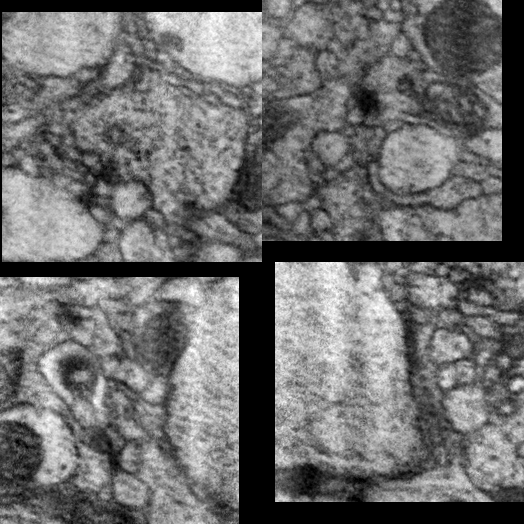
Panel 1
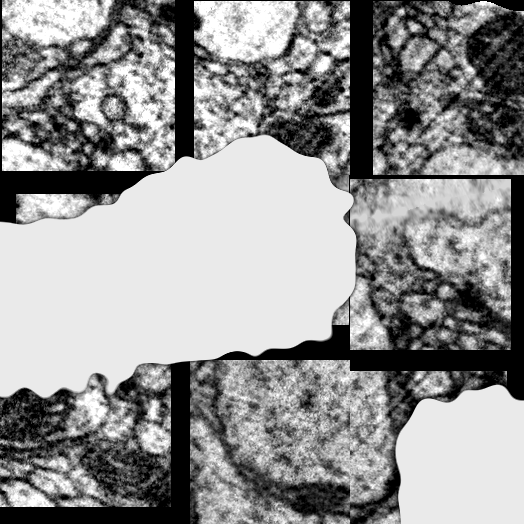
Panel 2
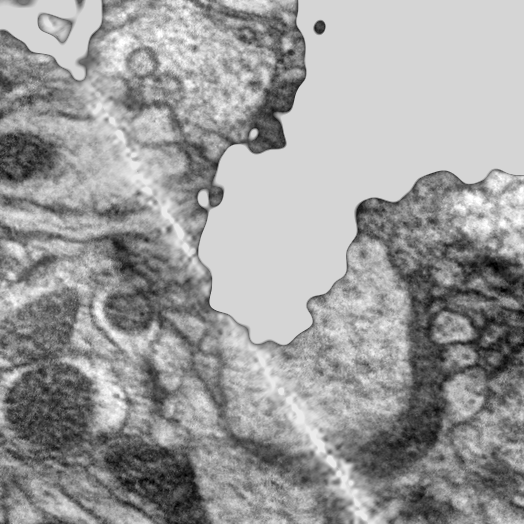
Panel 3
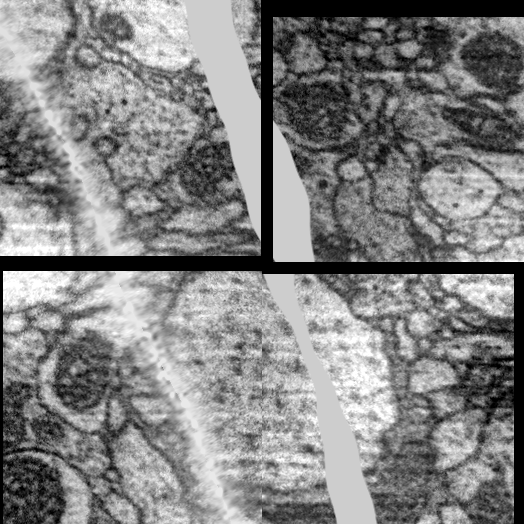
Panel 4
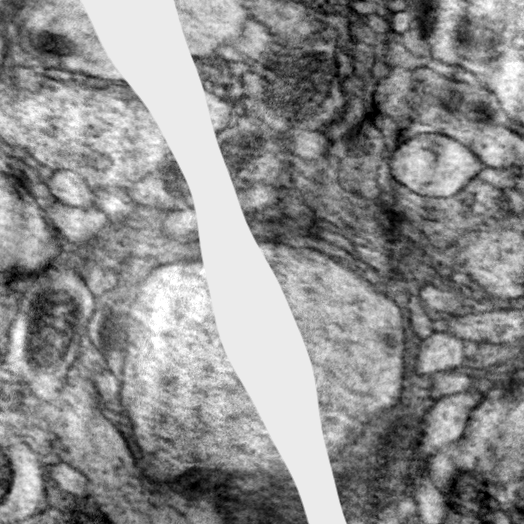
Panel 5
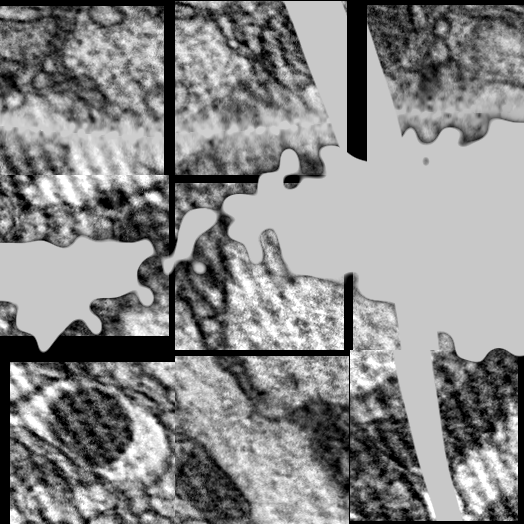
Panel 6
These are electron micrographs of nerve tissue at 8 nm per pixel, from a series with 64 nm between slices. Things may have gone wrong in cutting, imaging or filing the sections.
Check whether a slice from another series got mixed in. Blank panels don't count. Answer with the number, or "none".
none

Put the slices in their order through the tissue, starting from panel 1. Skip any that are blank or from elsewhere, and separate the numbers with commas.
1, 2, 3, 4, 5, 6

